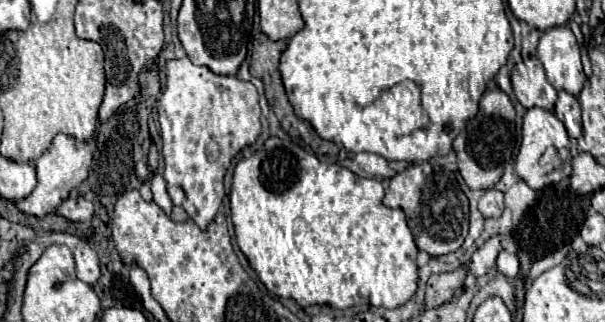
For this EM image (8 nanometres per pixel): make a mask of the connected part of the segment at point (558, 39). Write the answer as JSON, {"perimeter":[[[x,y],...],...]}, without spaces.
{"perimeter":[[[568,25],[542,33],[538,43],[538,59],[546,69],[546,77],[556,91],[578,95],[586,81],[580,61],[578,41]]]}

